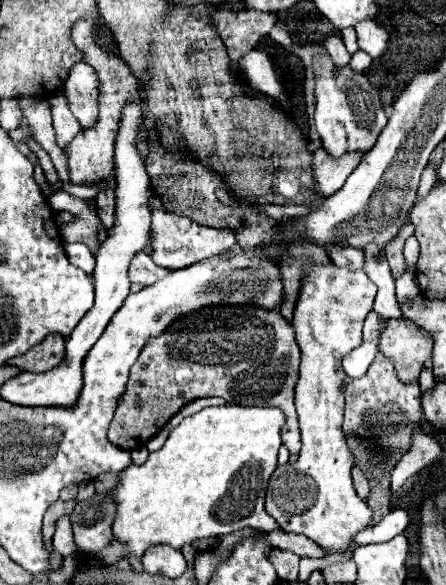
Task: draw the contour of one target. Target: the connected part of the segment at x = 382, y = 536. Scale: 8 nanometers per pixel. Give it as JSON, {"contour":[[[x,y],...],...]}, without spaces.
{"contour":[[[402,508],[390,510],[388,516],[384,516],[384,520],[380,524],[376,524],[374,528],[368,528],[364,532],[360,532],[356,536],[358,544],[374,544],[374,542],[388,542],[394,536],[402,534],[410,524],[410,514]]]}

